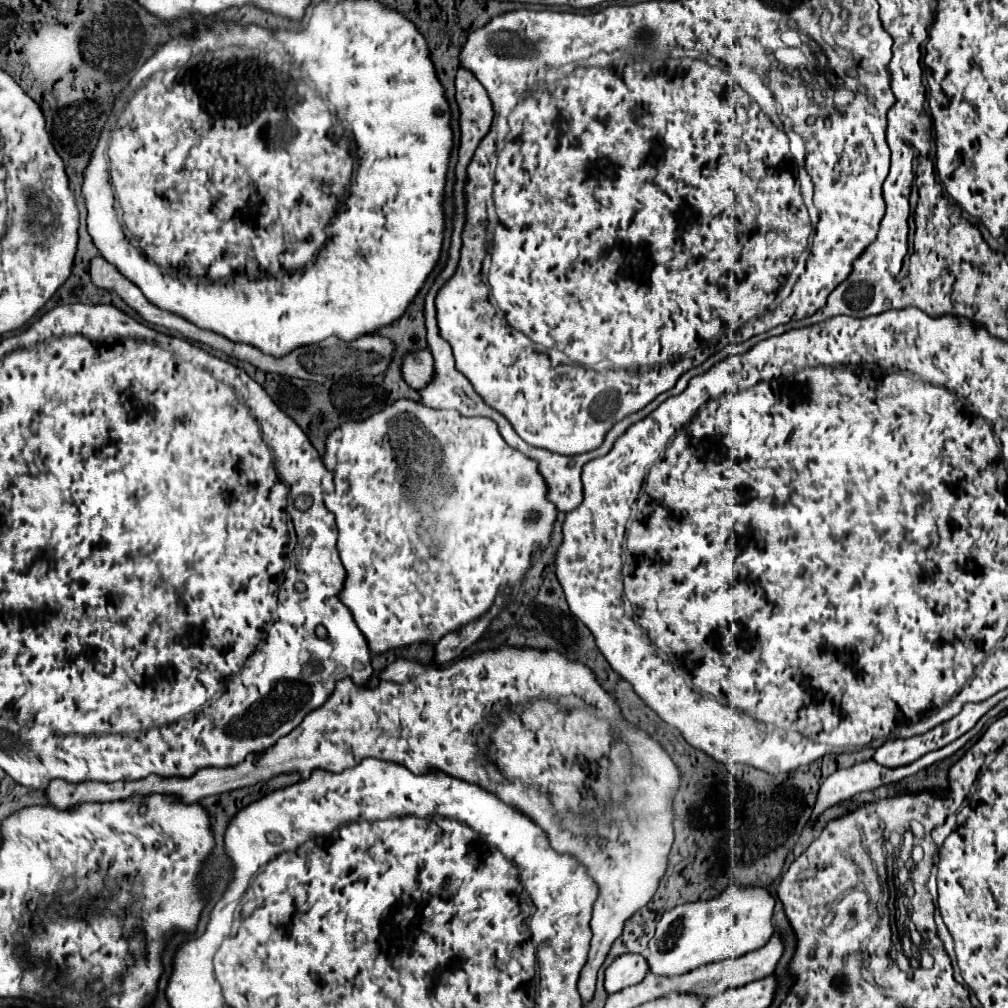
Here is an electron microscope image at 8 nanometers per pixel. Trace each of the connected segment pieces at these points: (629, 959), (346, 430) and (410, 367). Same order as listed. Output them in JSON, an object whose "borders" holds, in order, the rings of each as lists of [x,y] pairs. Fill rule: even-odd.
{"borders":[[[[624,954],[620,958],[616,958],[608,968],[606,968],[606,992],[614,994],[626,986],[634,986],[636,982],[640,982],[646,972],[648,972],[648,962],[642,954]]],[[[398,400],[396,404],[386,406],[376,416],[370,416],[368,420],[340,424],[340,428],[336,428],[336,432],[332,432],[326,440],[324,466],[334,474],[334,484],[336,484],[332,504],[326,504],[326,508],[336,516],[338,552],[340,552],[340,560],[346,568],[346,584],[344,584],[344,590],[340,592],[340,598],[350,608],[352,616],[356,618],[358,628],[366,636],[368,646],[374,654],[386,652],[386,650],[398,648],[398,646],[416,644],[416,642],[438,642],[448,632],[454,632],[456,628],[464,626],[466,622],[472,622],[472,620],[480,618],[484,612],[488,612],[500,586],[506,586],[506,594],[514,596],[516,592],[512,592],[512,588],[508,588],[508,584],[518,586],[524,580],[534,544],[536,542],[540,546],[548,544],[552,524],[556,520],[556,508],[552,502],[546,500],[544,480],[540,480],[540,476],[536,476],[536,462],[530,460],[528,456],[524,456],[522,452],[516,452],[508,444],[504,444],[504,438],[500,436],[500,432],[496,428],[496,422],[492,422],[488,418],[464,418],[452,410],[440,412],[440,410],[428,408],[428,406],[414,402],[414,400]],[[436,500],[444,500],[444,508],[446,508],[446,504],[458,506],[458,510],[452,516],[448,516],[448,514],[444,516],[446,532],[442,528],[442,532],[438,532],[438,538],[434,534],[436,528],[432,528],[432,524],[426,520],[426,518],[430,518],[430,514],[434,514],[431,510],[434,510],[432,506],[436,506]]],[[[420,350],[416,354],[408,354],[402,364],[402,376],[416,390],[426,388],[434,378],[434,358],[430,350]]]]}

